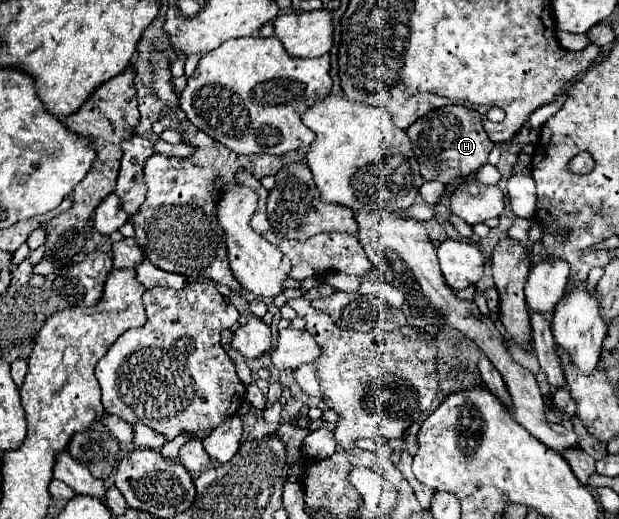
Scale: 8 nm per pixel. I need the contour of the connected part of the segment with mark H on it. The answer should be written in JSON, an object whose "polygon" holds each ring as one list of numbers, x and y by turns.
{"polygon":[[447,105,429,111,407,129,407,137,413,143,413,153,419,161,421,177,425,181,437,179,443,185,473,175,479,167,487,163,489,151,493,149,493,143,483,131,479,113,463,105]]}

